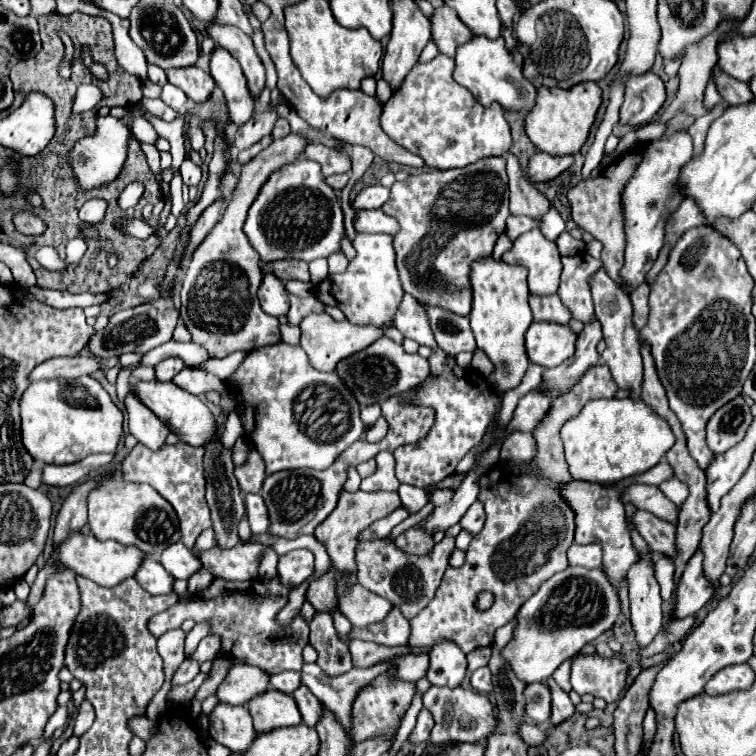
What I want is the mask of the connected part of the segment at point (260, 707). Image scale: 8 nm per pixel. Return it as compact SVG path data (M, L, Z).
M268 689L264 695L260 695L260 699L248 703L248 711L252 713L258 733L268 733L278 727L292 727L302 723L302 715L296 709L292 695L280 693L276 689Z

